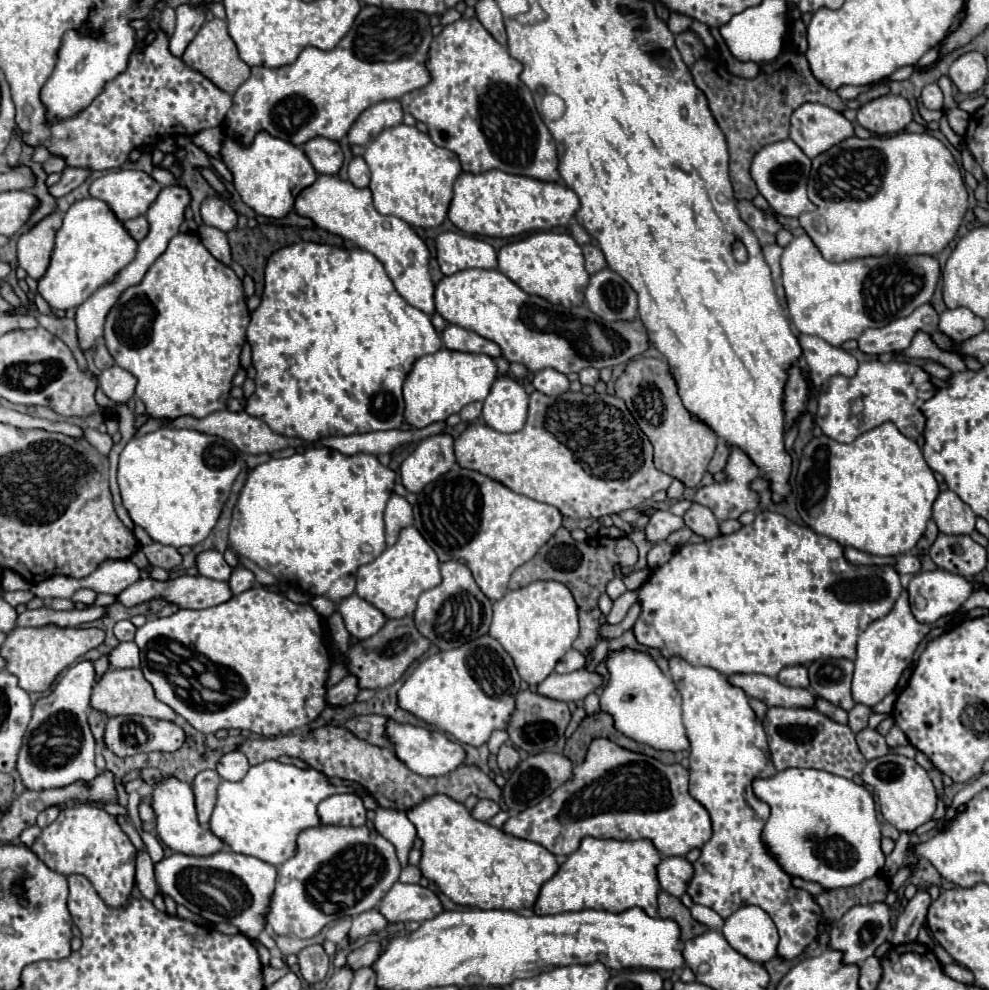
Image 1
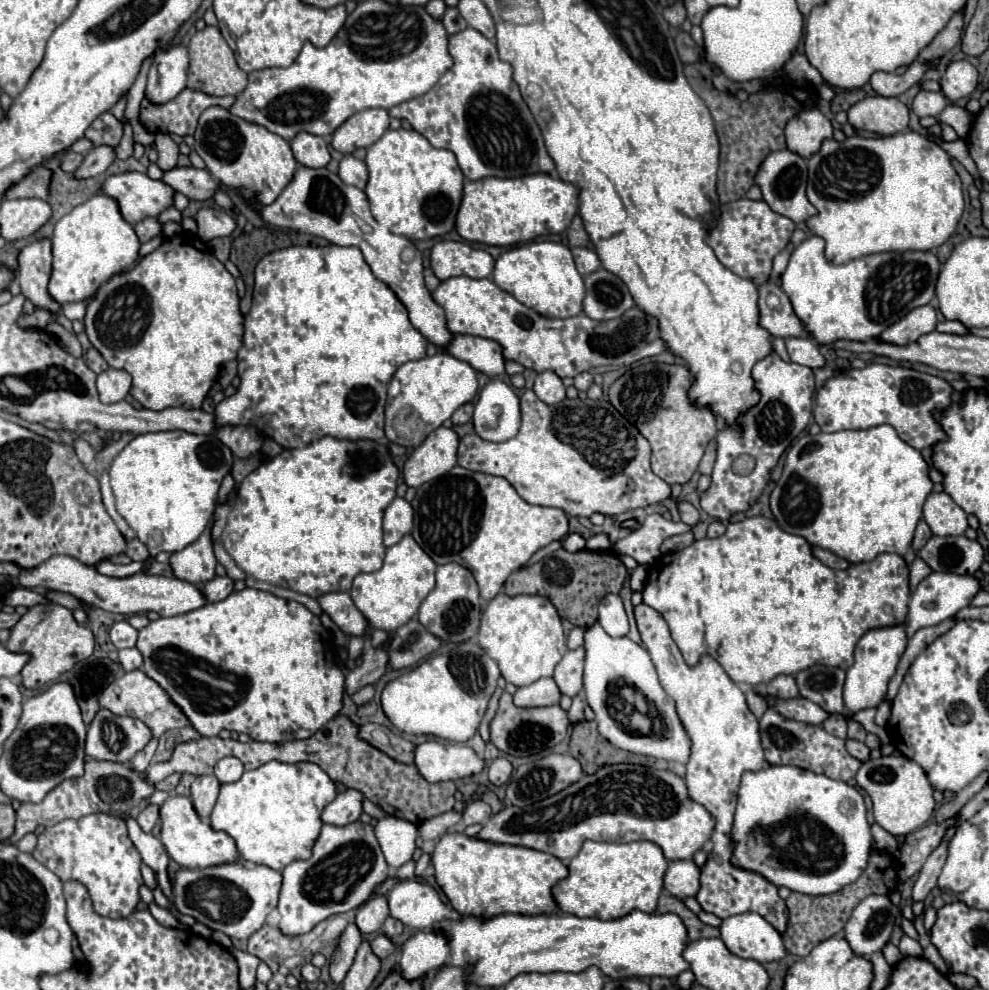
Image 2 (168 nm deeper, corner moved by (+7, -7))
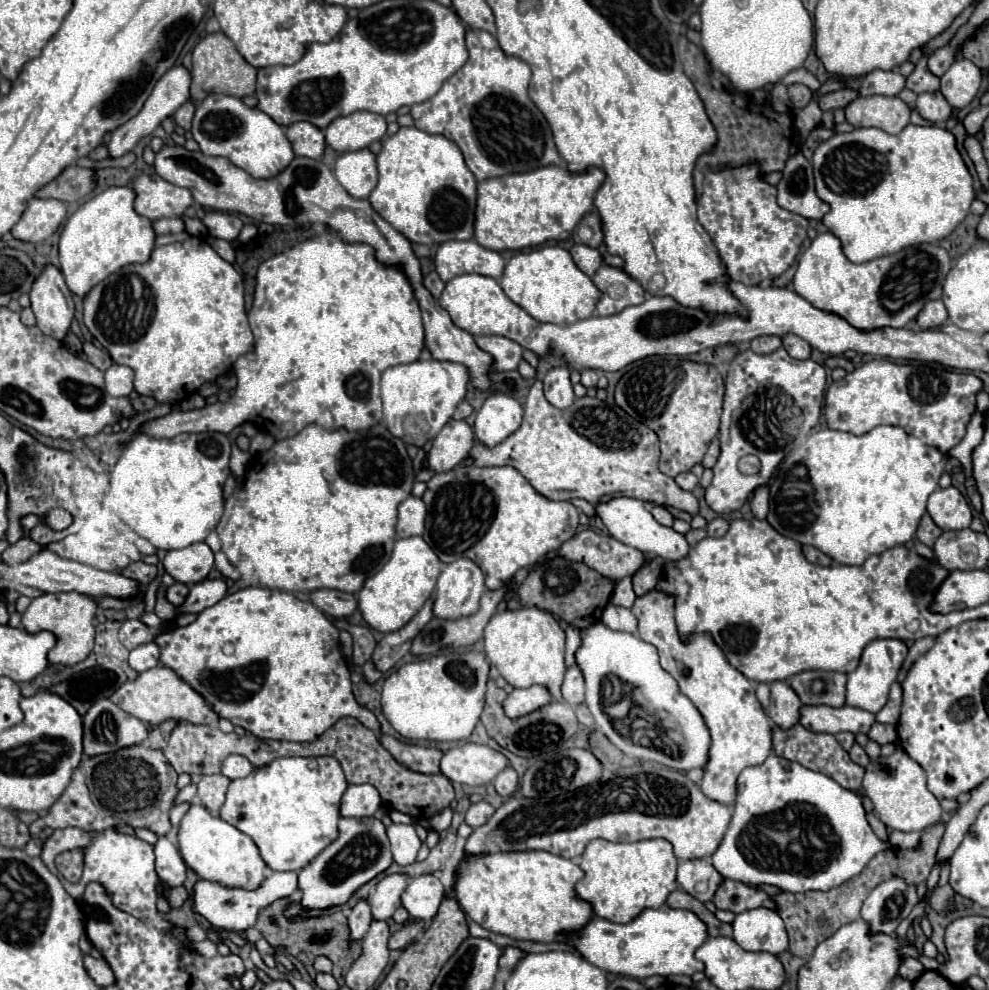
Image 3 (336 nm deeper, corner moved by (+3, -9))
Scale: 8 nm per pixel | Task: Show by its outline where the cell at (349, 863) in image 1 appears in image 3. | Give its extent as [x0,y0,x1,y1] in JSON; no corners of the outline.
[299,818,393,910]

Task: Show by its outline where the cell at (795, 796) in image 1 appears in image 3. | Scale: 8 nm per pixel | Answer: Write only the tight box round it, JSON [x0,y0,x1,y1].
[711,754,889,892]

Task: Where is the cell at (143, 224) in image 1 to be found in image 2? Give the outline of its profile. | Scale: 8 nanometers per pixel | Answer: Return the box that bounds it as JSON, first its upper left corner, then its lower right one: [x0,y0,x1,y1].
[135,218,163,242]

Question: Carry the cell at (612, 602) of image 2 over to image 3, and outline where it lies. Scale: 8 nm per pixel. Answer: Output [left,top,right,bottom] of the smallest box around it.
[601,604,637,634]

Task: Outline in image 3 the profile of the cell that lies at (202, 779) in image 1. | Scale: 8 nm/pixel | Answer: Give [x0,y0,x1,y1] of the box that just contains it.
[197,774,229,816]

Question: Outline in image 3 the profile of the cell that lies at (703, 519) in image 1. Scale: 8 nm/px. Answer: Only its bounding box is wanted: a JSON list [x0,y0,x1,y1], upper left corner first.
[469,382,699,516]

